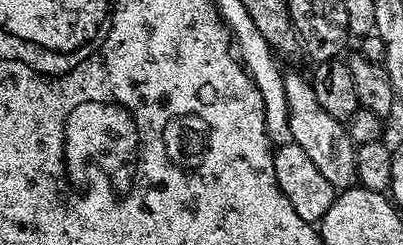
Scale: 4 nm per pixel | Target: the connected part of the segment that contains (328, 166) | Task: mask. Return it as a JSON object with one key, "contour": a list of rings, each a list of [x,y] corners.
{"contour":[[[289,70],[283,76],[292,142],[297,143],[307,157],[311,157],[315,169],[319,169],[319,173],[331,181],[334,189],[354,186],[357,183],[357,147],[349,136],[346,124],[323,110],[323,105],[319,105],[319,100],[315,98],[312,82],[306,76],[304,79],[299,72]]]}

